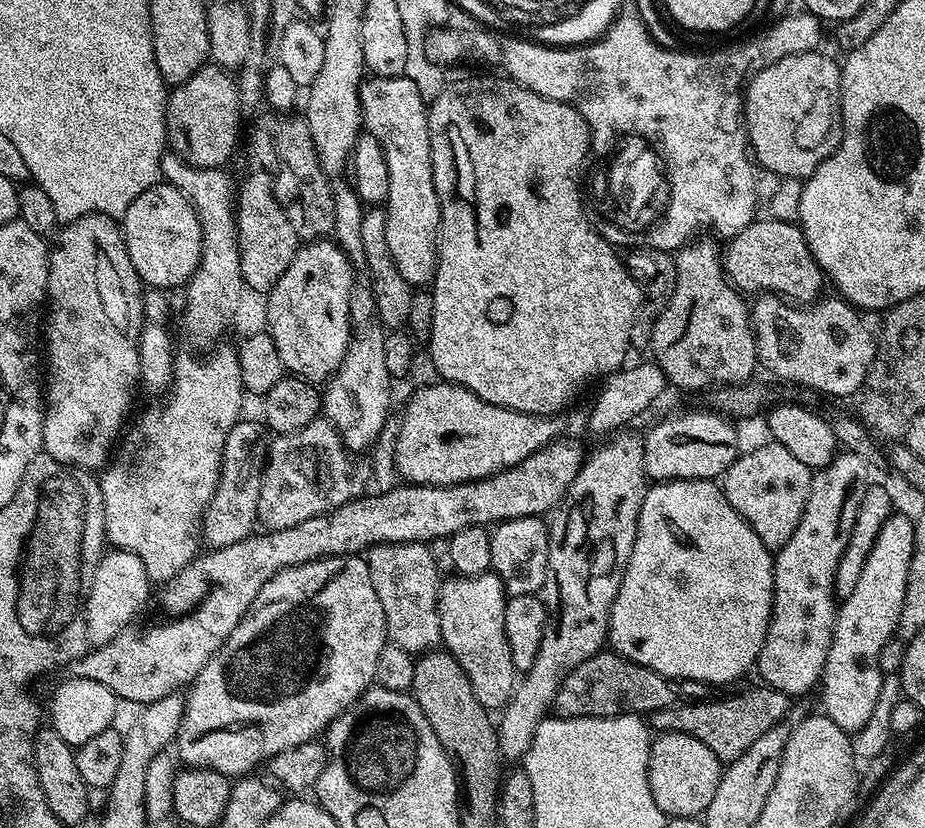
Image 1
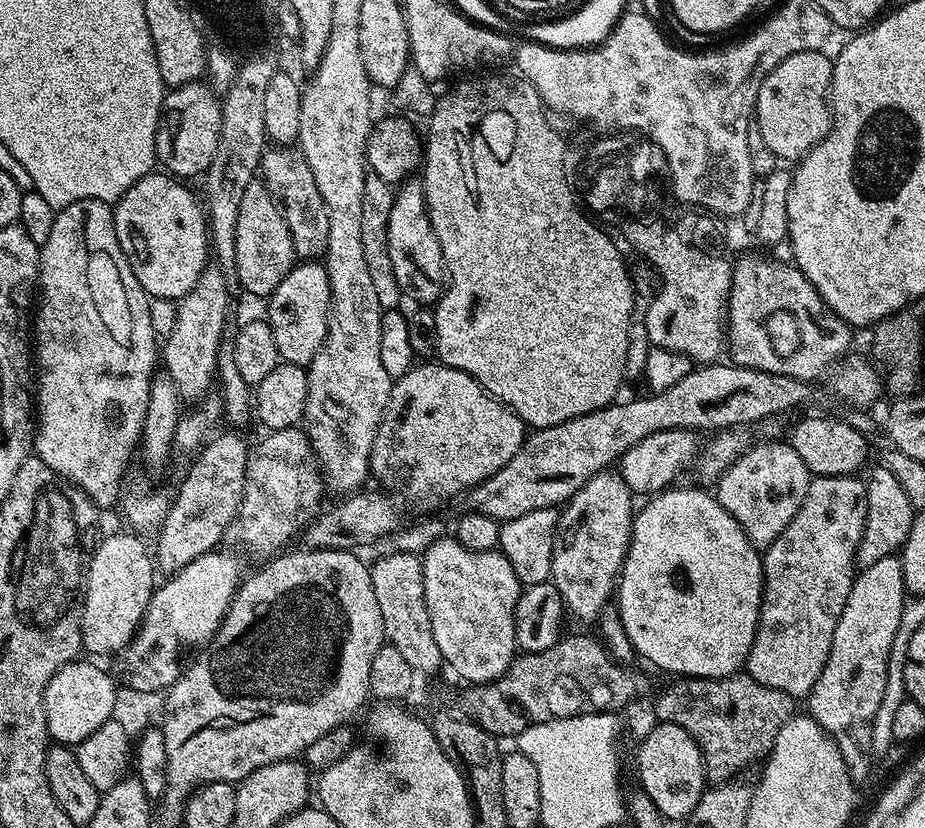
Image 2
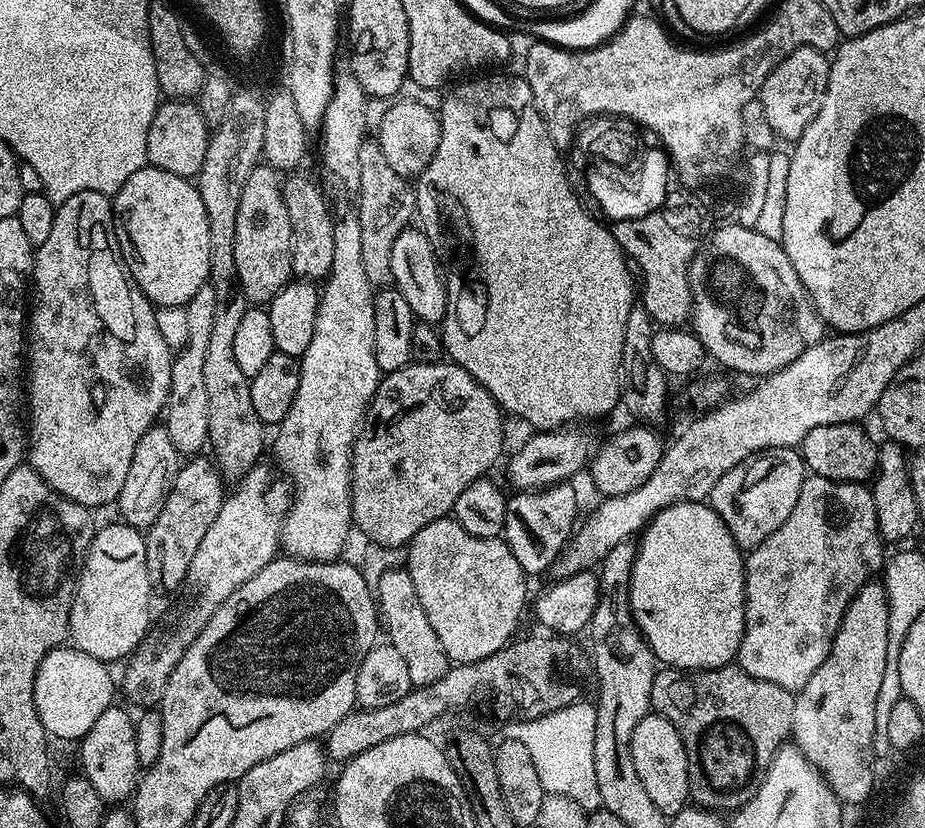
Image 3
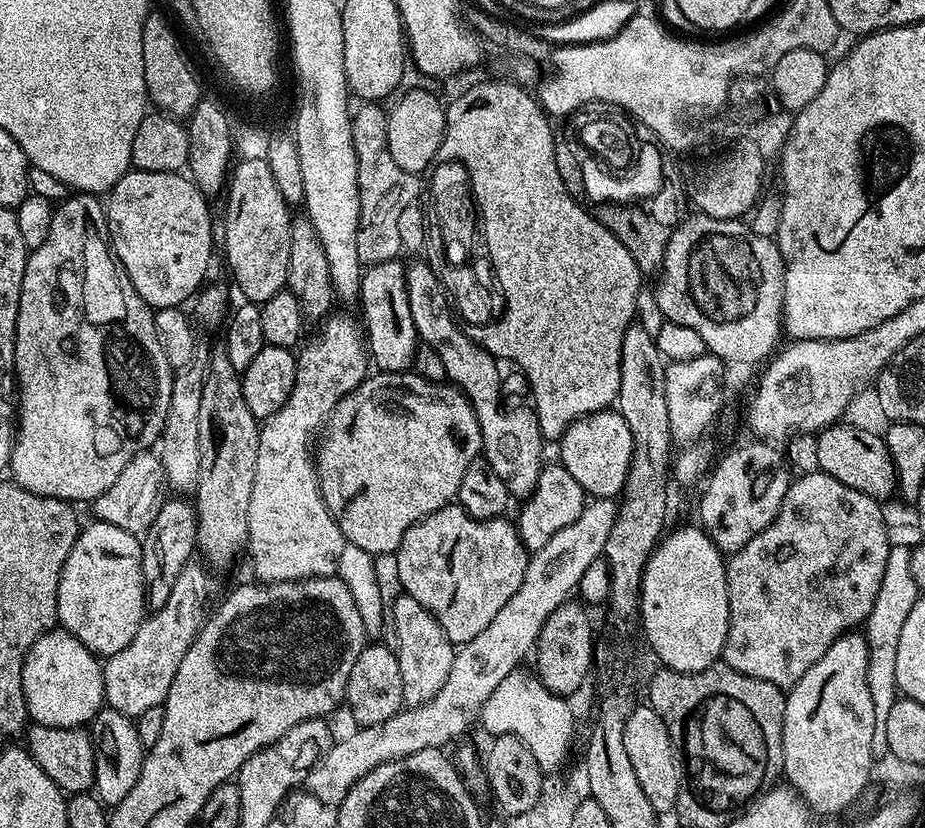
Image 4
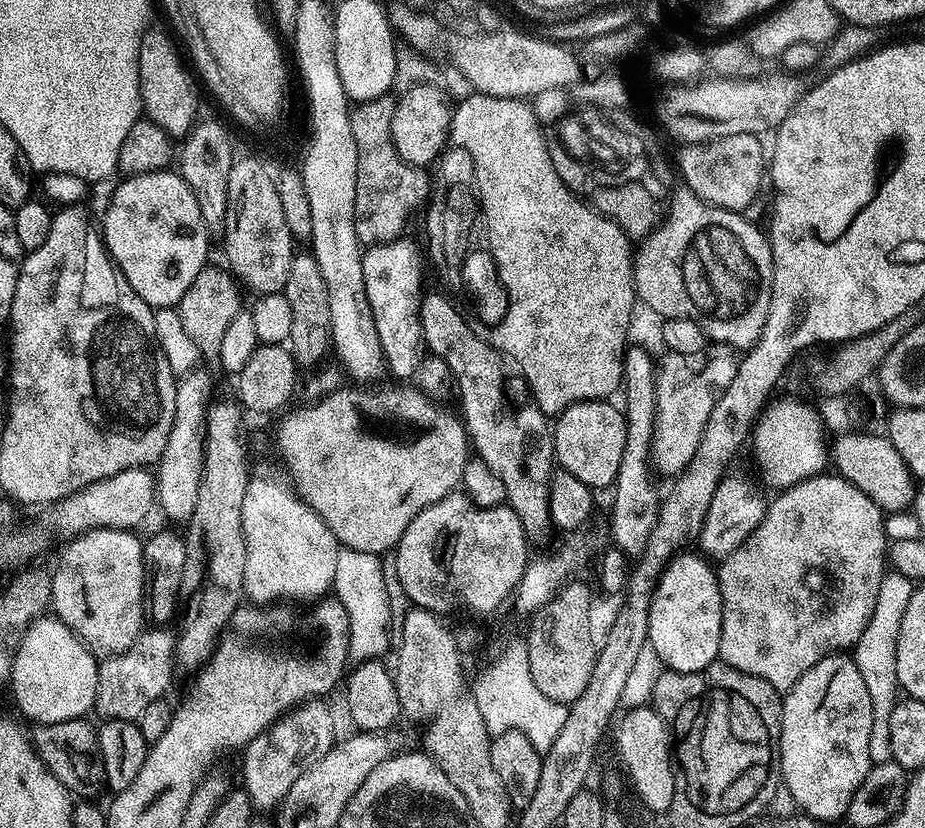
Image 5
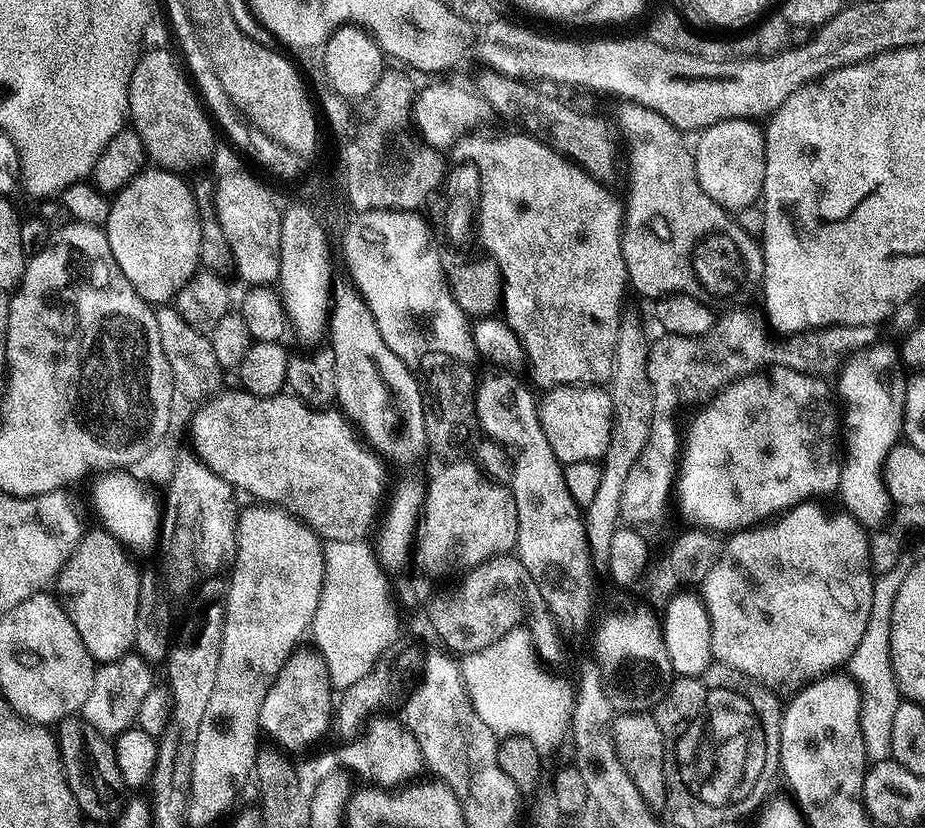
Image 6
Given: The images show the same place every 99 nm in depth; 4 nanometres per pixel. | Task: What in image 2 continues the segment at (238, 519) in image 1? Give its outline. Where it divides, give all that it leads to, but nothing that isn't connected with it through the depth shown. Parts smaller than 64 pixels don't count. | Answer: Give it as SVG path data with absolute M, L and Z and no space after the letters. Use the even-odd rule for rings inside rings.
M227 430L221 436L213 435L199 449L195 455L196 461L189 468L188 473L184 476L184 481L180 484L180 489L176 492L176 497L171 497L168 505L168 513L158 531L155 533L156 548L154 544L154 564L157 569L160 568L164 574L175 574L181 572L194 558L202 554L213 551L216 544L224 536L224 531L231 529L236 522L236 515L242 502L244 493L244 479L246 478L246 462L250 451L250 444L240 437L241 433L236 430Z

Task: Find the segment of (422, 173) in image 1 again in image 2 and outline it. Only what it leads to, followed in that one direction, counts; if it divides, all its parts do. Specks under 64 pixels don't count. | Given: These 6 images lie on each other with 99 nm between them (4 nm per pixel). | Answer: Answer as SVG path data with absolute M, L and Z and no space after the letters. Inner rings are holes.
M409 178L395 189L394 206L390 210L390 226L388 227L388 249L390 250L390 266L394 266L394 278L398 278L398 286L405 297L408 296L420 306L432 306L444 295L446 287L446 269L442 246L438 242L438 234L434 234L434 226L428 217L428 207L424 204L424 186L419 179Z

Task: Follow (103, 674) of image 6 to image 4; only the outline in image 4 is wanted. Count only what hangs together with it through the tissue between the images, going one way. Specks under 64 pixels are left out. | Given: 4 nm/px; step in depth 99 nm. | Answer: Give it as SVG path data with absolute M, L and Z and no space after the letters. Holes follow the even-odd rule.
M188 563L182 574L178 574L174 590L170 590L170 598L166 598L166 606L145 615L138 626L138 634L134 634L134 642L130 642L126 650L118 650L118 654L103 661L104 703L107 707L135 718L150 710L150 706L163 705L170 694L170 682L174 682L174 674L178 674L186 650L190 650L206 619L204 596L212 592L212 580L207 570L196 563Z

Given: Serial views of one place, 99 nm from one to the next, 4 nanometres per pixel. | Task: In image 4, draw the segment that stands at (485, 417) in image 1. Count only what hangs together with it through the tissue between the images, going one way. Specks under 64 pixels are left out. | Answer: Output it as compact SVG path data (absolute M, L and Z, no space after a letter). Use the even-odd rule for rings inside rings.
M376 370L365 376L364 381L353 392L347 392L338 402L338 406L334 406L332 415L328 417L326 427L323 429L323 436L324 441L321 442L320 448L318 444L318 475L322 498L326 502L330 514L336 519L336 525L342 530L345 541L354 546L362 546L362 550L366 550L374 558L387 552L395 553L407 528L456 500L456 491L458 486L462 486L462 474L466 474L466 466L470 466L470 462L477 460L484 447L482 430L478 426L476 412L472 409L472 403L468 401L468 397L455 384L438 380L424 380L414 370L402 372Z

